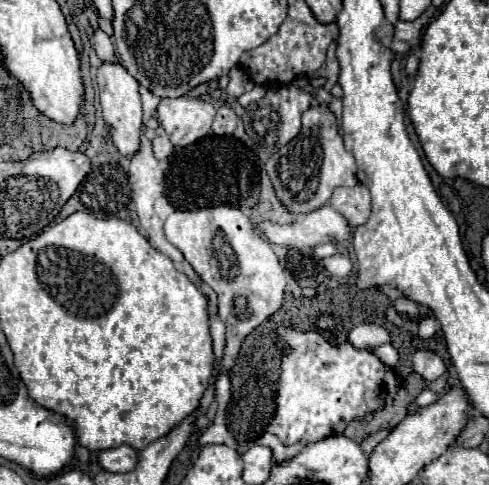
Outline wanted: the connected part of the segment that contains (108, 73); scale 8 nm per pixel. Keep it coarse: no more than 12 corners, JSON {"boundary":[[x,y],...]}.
{"boundary":[[120,63],[96,75],[114,147],[140,147],[138,81]]}

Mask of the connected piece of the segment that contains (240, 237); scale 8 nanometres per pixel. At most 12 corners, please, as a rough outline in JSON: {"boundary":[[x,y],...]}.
{"boundary":[[238,207],[174,211],[164,235],[218,293],[230,371],[282,305],[272,245]]}

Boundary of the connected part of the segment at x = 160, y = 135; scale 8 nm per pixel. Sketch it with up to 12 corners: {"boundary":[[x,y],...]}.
{"boundary":[[162,127],[156,129],[154,155],[158,161],[174,153],[174,145]]}

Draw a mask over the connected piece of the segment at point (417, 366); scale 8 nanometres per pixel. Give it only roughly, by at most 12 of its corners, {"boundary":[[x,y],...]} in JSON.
{"boundary":[[418,349],[412,355],[414,371],[434,381],[446,371],[442,357]]}

